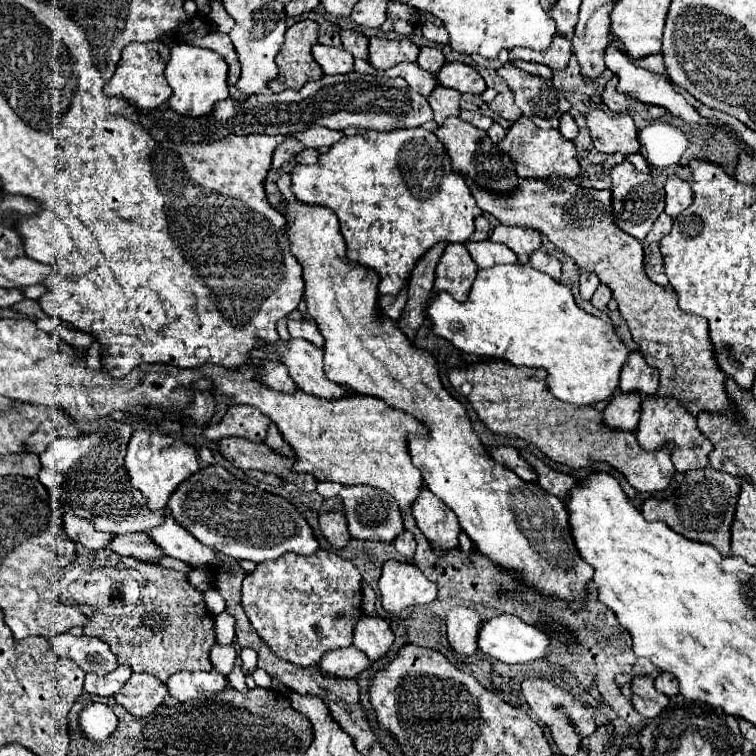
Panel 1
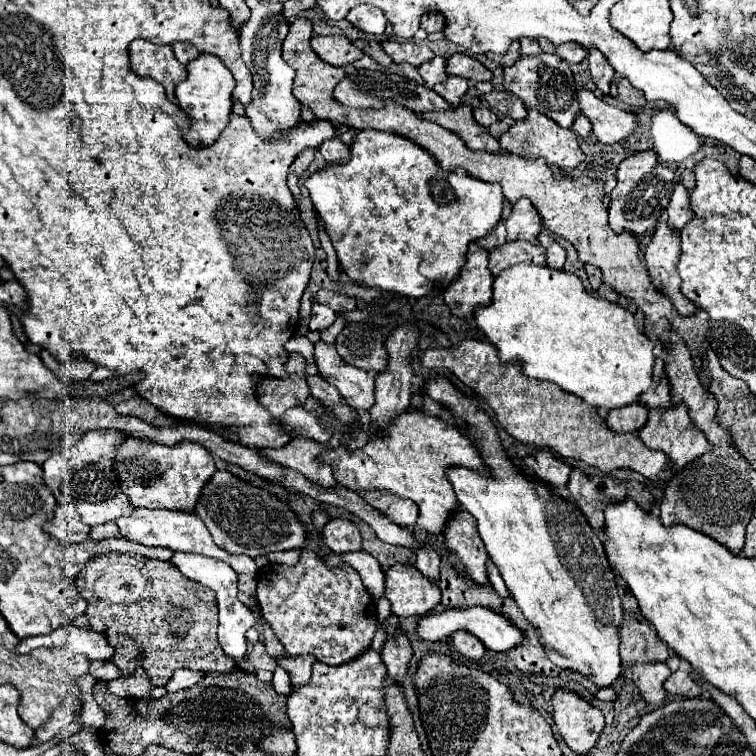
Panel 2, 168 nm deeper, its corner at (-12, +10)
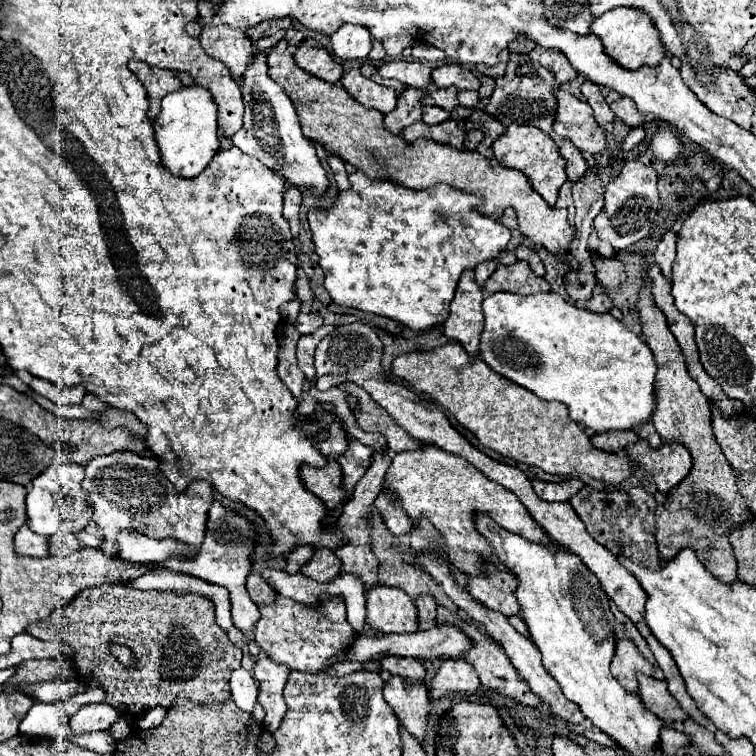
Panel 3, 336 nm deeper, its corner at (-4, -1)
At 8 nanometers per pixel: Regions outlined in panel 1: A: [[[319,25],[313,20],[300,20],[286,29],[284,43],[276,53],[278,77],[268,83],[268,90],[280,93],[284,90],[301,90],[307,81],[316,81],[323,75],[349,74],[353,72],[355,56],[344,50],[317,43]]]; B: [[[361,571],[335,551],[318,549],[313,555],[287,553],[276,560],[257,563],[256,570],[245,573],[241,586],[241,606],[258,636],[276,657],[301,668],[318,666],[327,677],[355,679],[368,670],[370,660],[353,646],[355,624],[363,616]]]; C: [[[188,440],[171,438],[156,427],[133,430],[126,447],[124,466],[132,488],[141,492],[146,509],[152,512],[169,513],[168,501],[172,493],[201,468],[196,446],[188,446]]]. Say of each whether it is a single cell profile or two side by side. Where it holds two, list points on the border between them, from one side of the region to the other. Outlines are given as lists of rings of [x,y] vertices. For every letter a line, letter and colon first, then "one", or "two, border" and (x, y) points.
A: two, border (317, 43), (311, 48), (310, 53), (323, 74)
B: two, border (352, 645), (331, 649), (320, 659), (317, 665)
C: one

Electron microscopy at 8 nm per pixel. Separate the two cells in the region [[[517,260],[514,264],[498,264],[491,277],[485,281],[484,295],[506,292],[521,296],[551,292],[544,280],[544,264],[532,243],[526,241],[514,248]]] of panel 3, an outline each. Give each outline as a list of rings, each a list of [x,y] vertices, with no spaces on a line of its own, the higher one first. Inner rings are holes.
[[[526,241],[521,242],[521,244],[517,244],[514,248],[514,254],[516,255],[517,260],[523,260],[530,265],[532,271],[539,275],[539,277],[543,277],[545,274],[544,264],[539,257],[536,248],[532,243],[528,243]]]
[[[523,260],[514,264],[498,264],[491,277],[485,281],[484,295],[506,292],[521,296],[551,292],[549,283],[536,275],[530,265]]]

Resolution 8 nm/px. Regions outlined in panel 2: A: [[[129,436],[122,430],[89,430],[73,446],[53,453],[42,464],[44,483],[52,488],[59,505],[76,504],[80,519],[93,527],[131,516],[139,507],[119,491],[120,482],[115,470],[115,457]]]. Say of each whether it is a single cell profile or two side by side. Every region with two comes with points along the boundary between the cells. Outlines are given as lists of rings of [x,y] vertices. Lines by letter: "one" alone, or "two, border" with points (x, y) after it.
A: one

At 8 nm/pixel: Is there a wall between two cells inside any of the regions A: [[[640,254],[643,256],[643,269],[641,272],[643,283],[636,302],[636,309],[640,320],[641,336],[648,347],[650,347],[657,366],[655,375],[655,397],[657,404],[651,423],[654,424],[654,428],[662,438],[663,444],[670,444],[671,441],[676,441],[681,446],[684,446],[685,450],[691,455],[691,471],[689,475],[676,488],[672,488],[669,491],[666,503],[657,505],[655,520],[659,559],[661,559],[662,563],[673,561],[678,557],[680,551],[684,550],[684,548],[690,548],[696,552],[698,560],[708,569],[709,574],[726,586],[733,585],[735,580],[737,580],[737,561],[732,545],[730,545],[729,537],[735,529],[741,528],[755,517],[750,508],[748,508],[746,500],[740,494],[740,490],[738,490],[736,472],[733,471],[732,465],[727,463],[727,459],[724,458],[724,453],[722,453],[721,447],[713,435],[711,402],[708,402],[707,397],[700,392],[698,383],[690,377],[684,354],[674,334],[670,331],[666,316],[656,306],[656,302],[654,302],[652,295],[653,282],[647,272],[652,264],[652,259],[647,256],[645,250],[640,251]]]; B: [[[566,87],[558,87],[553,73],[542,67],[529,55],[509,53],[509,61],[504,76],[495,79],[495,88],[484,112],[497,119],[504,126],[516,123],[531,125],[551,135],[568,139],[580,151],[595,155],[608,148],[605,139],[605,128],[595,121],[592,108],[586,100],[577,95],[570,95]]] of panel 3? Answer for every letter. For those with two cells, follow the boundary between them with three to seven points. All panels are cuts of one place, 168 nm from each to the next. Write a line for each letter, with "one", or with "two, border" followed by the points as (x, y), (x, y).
A: one
B: two, border (558, 87), (553, 92), (555, 96), (555, 114), (552, 117), (553, 134)

